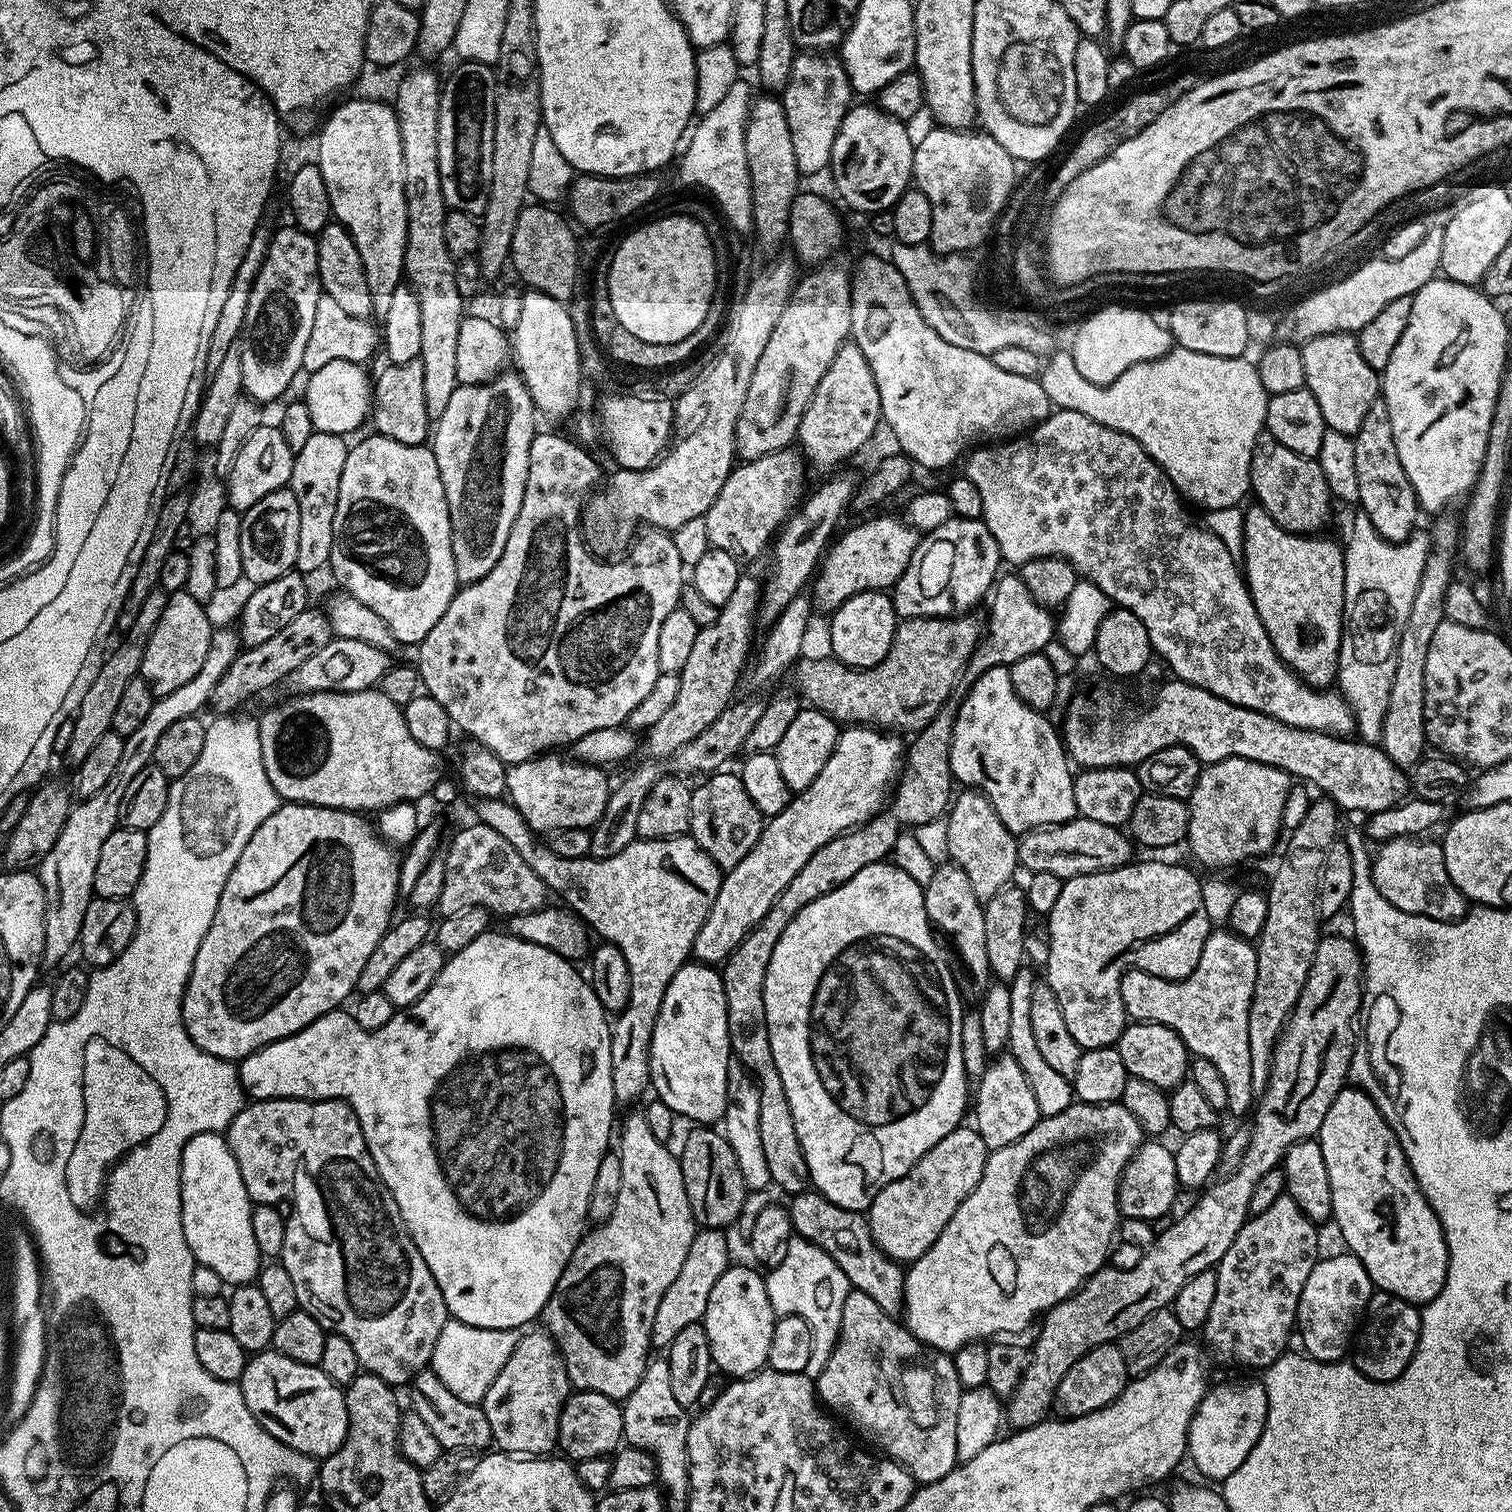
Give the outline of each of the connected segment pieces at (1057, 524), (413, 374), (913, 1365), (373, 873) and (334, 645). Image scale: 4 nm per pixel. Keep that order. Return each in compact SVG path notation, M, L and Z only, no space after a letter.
M1056 410L1052 415L1036 425L1035 428L1009 439L1007 442L996 442L991 446L980 446L969 451L966 456L968 465L962 468L963 475L974 482L978 494L982 494L982 519L984 524L994 534L994 542L998 542L998 550L1005 561L1013 566L1030 562L1034 558L1050 558L1057 556L1074 566L1077 577L1094 582L1102 594L1108 596L1113 605L1125 608L1134 613L1142 622L1144 632L1150 638L1152 651L1168 663L1171 675L1187 684L1198 686L1202 690L1210 690L1218 698L1226 698L1226 702L1234 702L1243 708L1258 710L1267 716L1273 716L1284 724L1295 728L1309 728L1312 732L1328 732L1340 730L1344 723L1349 723L1350 709L1344 697L1336 690L1321 690L1309 688L1291 668L1281 662L1279 654L1274 650L1270 638L1266 634L1266 626L1262 626L1262 618L1258 618L1258 610L1248 593L1248 583L1244 580L1241 565L1232 557L1230 550L1203 523L1192 521L1192 516L1187 512L1185 501L1180 492L1172 485L1170 478L1150 458L1150 454L1130 434L1122 434L1086 414L1078 414L1074 410Z
M411 360L405 364L385 363L383 367L384 369L377 376L374 376L370 424L376 427L373 429L379 435L386 438L394 438L394 442L424 444L430 436L430 417L426 410L426 394L422 383L422 362L420 360Z
M849 1291L842 1306L840 1338L814 1383L821 1405L829 1413L835 1414L845 1425L852 1424L851 1431L857 1437L860 1435L862 1439L869 1440L873 1449L879 1450L890 1460L897 1460L917 1485L938 1482L956 1467L958 1449L955 1438L962 1389L952 1356L921 1344L920 1339L893 1313L882 1310L882 1306L878 1306L870 1294Z
M281 803L280 807L270 814L254 830L254 834L246 842L234 870L230 870L230 878L226 878L226 886L218 898L218 910L214 910L214 922L210 930L206 930L206 938L202 938L202 946L198 946L198 954L194 954L194 962L190 970L188 985L184 991L182 1002L182 1018L190 1038L206 1054L214 1054L214 1058L222 1058L239 1062L254 1054L259 1048L273 1044L276 1040L285 1040L300 1032L308 1024L313 1024L327 1012L335 1012L348 995L356 992L358 974L362 974L362 966L370 959L374 946L386 934L393 923L392 911L396 908L399 897L400 860L386 845L385 841L372 833L363 815L346 812L343 808L317 808L314 804Z
M336 636L328 640L326 646L322 646L322 650L318 650L318 654L310 654L310 658L306 658L306 662L302 662L302 666L298 666L287 676L287 683L292 683L297 693L301 692L361 692L367 688L376 688L381 680L390 669L388 662L389 653L378 646L370 646L370 642L358 642L354 638L342 638Z

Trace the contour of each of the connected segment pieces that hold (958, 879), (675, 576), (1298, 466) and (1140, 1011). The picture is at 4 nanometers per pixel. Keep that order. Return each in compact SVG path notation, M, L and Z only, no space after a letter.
M951 862L937 864L931 869L932 877L928 884L923 885L924 905L928 921L933 929L945 932L952 936L956 943L956 952L964 963L964 968L976 980L987 981L990 973L990 958L986 954L986 918L984 917L984 904L974 894L974 886L970 886L970 878L966 878L966 870Z
M537 431L536 437L530 442L530 470L526 474L522 506L518 510L518 518L514 518L510 538L506 538L506 550L502 550L502 558L498 558L498 566L494 566L494 570L490 570L490 574L480 580L463 585L450 606L446 606L446 614L442 614L438 622L434 622L434 630L430 630L430 634L426 634L426 638L418 645L419 679L424 688L428 687L425 688L427 695L434 697L444 707L449 721L455 727L457 724L462 731L473 736L477 745L488 749L505 766L556 750L559 744L571 746L578 738L582 738L582 734L590 734L603 728L619 728L627 721L634 706L638 706L638 702L642 702L642 698L646 698L646 694L654 690L654 682L658 682L661 673L658 666L658 633L662 631L662 622L666 622L666 614L678 607L680 591L686 583L686 566L682 558L678 558L678 549L675 548L671 535L664 530L645 531L648 533L644 537L641 535L631 545L632 560L620 558L609 562L589 552L580 527L580 513L590 493L601 480L600 468L596 465L595 458L584 448L587 447L583 443L572 438L567 440L556 432Z
M1266 430L1256 441L1250 462L1250 482L1251 495L1268 511L1270 518L1288 532L1315 533L1332 512L1334 497L1326 486L1326 474L1322 474L1319 460L1286 450L1286 446L1282 446L1282 442L1275 440Z
M1213 930L1208 933L1202 958L1198 958L1198 966L1185 980L1164 980L1160 976L1142 971L1141 968L1130 968L1120 983L1120 993L1124 1011L1133 1021L1165 1024L1182 1038L1182 1042L1193 1057L1201 1056L1214 1062L1214 1066L1218 1066L1218 1071L1226 1082L1227 1111L1240 1116L1243 1112L1253 1111L1254 1097L1257 1095L1254 1090L1254 1078L1250 1074L1250 1034L1248 1033L1250 1002L1256 981L1256 949L1235 932L1223 931Z

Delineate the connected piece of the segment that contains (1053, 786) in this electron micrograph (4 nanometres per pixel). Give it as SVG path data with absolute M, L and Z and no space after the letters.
M1008 668L986 670L967 691L952 724L948 761L953 777L969 789L983 792L1006 830L1014 834L1077 819L1074 772L1057 725L1055 728L1045 713L1035 712L1018 698Z

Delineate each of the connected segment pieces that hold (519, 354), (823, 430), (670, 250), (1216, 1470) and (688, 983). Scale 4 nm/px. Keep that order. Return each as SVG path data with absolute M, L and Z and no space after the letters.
M525 291L518 326L510 332L510 352L514 364L516 360L515 371L523 378L537 413L541 417L549 416L552 420L573 415L572 407L580 396L582 386L578 344L575 342L574 325L568 307L565 301L550 298L550 294Z
M845 342L838 350L834 362L830 362L826 374L822 374L822 382L818 382L812 401L802 414L798 444L801 444L799 447L807 467L817 468L823 474L839 469L836 467L847 456L854 455L881 424L878 382L874 382L870 362L855 342Z
M687 214L679 215L664 216L634 229L610 256L608 285L612 319L624 327L621 329L627 335L642 338L642 342L669 344L690 338L702 326L702 318L706 318L712 296L717 292L716 259L710 238L698 221Z
M1232 1380L1229 1384L1213 1383L1204 1393L1198 1410L1188 1427L1187 1459L1208 1482L1223 1482L1246 1462L1246 1454L1254 1450L1264 1429L1268 1399L1263 1383L1256 1380Z
M684 964L682 970L674 974L670 986L666 986L666 998L662 998L662 1010L658 1010L658 1022L654 1022L650 1046L651 1091L662 1102L666 1102L666 1106L670 1106L677 1117L685 1116L697 1125L715 1125L723 1121L724 1111L728 1108L728 1061L731 1052L723 975L710 964Z

